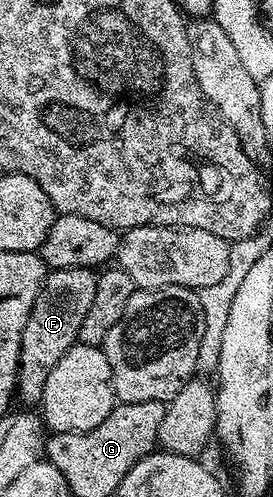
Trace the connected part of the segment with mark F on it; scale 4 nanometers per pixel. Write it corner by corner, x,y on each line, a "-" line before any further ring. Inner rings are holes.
58,268
45,275
44,284
30,310
30,318
26,318
26,326
22,330
16,392
19,399
21,396
28,403
25,405
36,406
43,401
50,370
54,370
54,366
58,366
58,358
62,358
62,354
79,341
82,318
86,318
86,310
90,310
90,302
94,302
96,278
97,273
90,268

